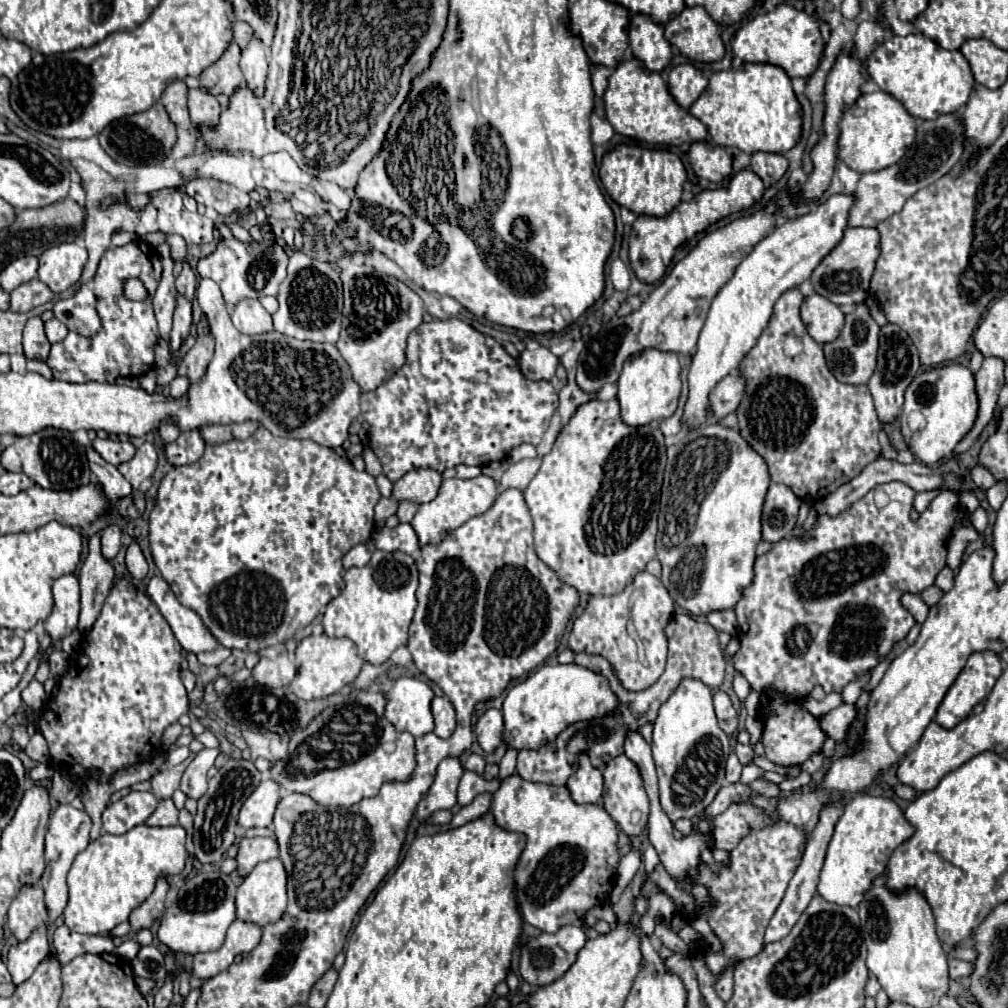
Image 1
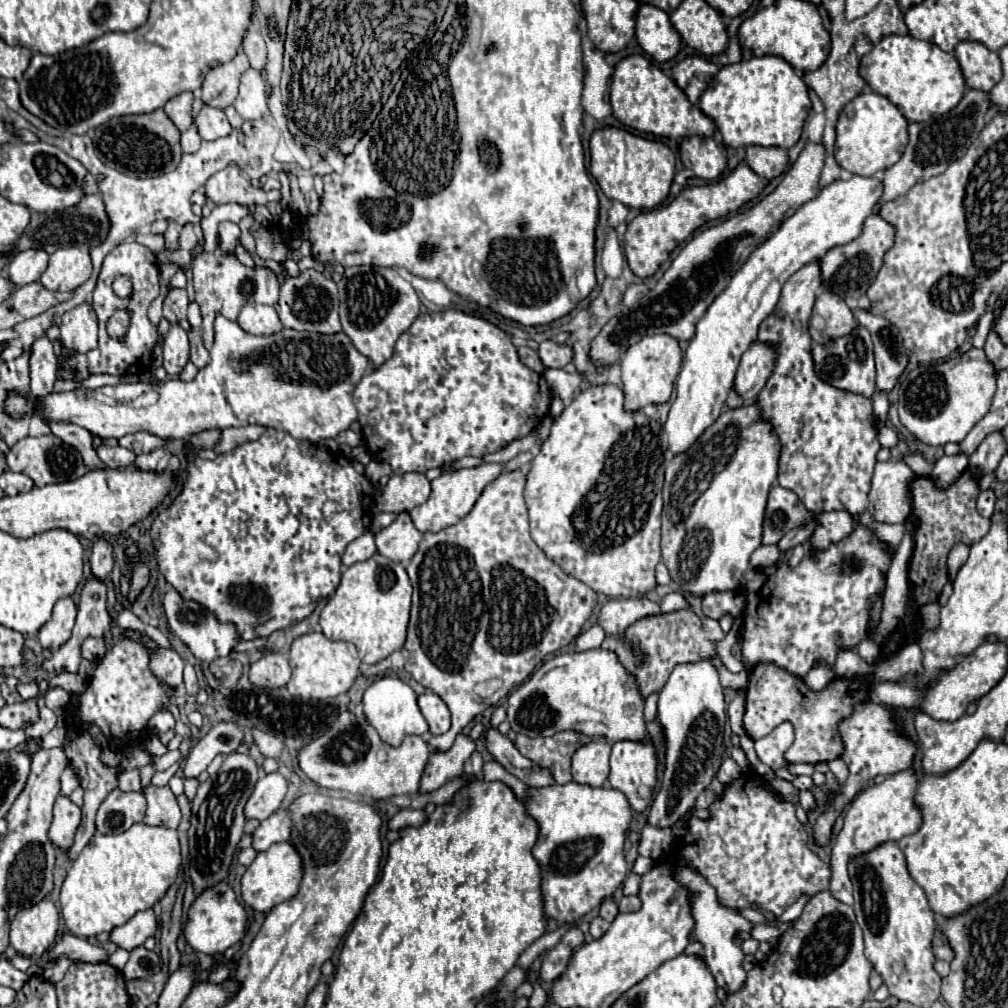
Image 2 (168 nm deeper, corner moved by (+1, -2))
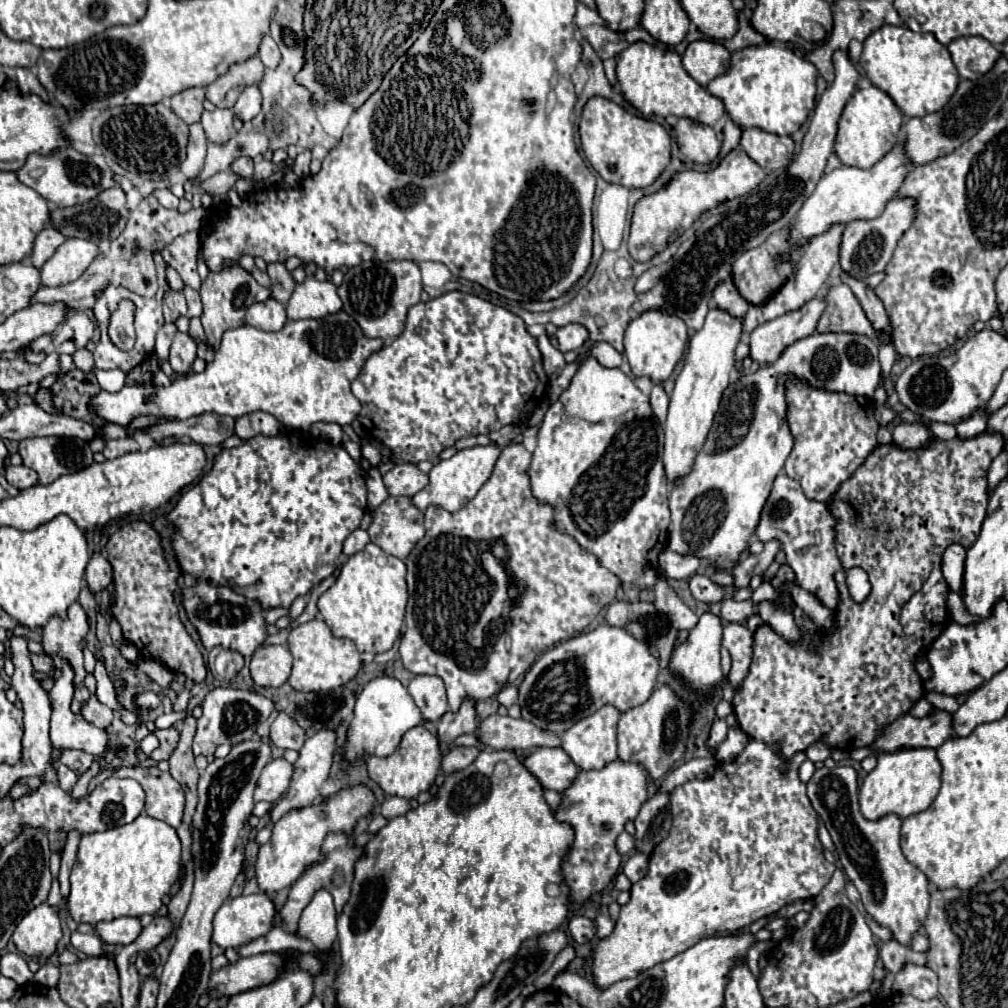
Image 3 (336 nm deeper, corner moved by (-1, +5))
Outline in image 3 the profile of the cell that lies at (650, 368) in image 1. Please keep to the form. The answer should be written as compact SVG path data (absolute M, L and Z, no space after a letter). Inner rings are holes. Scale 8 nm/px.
M649 310L629 322L625 332L625 358L629 360L633 376L647 376L657 384L663 384L671 378L675 364L683 358L685 344L689 340L687 326L681 318L661 314L659 310Z

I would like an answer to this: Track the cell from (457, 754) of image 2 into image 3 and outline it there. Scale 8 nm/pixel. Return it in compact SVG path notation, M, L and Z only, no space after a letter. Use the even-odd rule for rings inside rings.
M465 702L457 714L447 712L439 722L437 722L437 740L441 746L441 752L447 754L453 748L455 738L463 734L475 734L479 722L475 716L475 704Z

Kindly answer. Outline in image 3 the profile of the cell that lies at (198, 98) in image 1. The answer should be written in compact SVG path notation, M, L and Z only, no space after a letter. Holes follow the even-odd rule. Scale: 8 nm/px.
M215 108L211 112L205 110L203 116L201 116L201 124L203 124L207 138L211 142L217 142L217 144L227 142L235 134L231 110L221 110L221 108Z

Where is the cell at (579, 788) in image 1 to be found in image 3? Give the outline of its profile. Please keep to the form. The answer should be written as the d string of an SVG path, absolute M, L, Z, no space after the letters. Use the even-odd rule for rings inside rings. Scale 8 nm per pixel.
M603 706L597 710L597 714L591 714L589 718L583 718L581 722L573 724L563 736L561 736L561 748L571 756L571 760L581 768L581 770L601 770L609 762L617 758L617 720L619 712L613 710L613 706Z

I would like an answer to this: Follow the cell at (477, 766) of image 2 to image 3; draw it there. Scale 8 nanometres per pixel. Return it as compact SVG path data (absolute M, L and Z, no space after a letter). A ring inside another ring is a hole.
M457 746L457 748L453 748L449 754L445 754L441 768L443 768L445 774L453 774L453 772L463 770L465 766L473 764L477 756L479 756L479 750L477 750L477 748L463 748L463 746Z

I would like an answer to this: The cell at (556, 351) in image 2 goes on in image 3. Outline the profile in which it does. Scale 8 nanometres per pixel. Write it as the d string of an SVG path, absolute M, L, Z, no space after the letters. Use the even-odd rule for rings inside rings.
M569 324L569 326L557 328L557 332L549 340L559 352L565 354L569 350L579 350L587 342L587 338L589 334L581 324Z

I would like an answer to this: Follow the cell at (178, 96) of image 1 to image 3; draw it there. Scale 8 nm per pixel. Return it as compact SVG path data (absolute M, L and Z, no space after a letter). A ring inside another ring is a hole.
M187 88L171 96L169 106L185 124L193 124L201 118L203 100L205 100L205 88Z

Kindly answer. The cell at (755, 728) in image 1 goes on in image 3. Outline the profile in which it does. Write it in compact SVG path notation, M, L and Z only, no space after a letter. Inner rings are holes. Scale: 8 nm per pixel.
M751 740L745 746L745 750L737 756L735 762L719 764L711 778L707 778L707 780L691 780L691 782L685 782L685 784L681 784L681 786L677 786L673 790L673 794L671 794L673 828L671 828L669 836L663 842L659 842L655 846L655 850L651 852L649 872L639 882L635 882L631 886L631 900L625 906L621 906L621 916L615 922L613 934L593 942L593 964L591 964L591 970L593 970L593 984L597 988L609 988L609 986L613 986L619 980L635 978L641 972L645 972L645 970L653 968L655 964L661 964L661 962L681 954L683 950L691 948L693 944L697 944L699 940L703 940L707 936L713 936L719 930L733 932L737 928L749 926L751 922L755 922L759 918L775 914L777 910L781 910L783 906L791 904L793 900L815 898L823 890L823 886L829 882L829 878L833 876L837 866L823 858L823 846L821 846L821 842L817 838L817 812L813 810L813 806L811 806L809 798L807 798L805 784L797 778L797 770L799 770L797 764L801 764L803 760L805 760L805 752L795 754L791 760L787 760L781 754L781 742L757 742L757 740Z

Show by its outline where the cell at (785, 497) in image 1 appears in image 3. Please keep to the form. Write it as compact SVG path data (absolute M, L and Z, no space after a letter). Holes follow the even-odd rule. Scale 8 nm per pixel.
M779 474L775 478L771 496L767 498L767 504L761 512L761 520L757 526L757 536L763 542L769 542L773 538L783 542L783 550L787 556L787 564L797 576L797 582L807 592L815 592L819 600L829 608L837 610L839 604L839 592L833 580L833 574L837 572L837 552L835 552L835 536L837 536L837 518L831 514L829 504L809 500L801 486L789 478L787 474Z

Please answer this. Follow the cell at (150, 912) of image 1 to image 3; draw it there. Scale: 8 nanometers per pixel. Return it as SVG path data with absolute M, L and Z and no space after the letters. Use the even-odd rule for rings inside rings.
M127 916L127 918L117 918L111 922L99 922L97 924L97 934L103 942L107 944L131 944L135 938L141 934L143 926L137 916Z

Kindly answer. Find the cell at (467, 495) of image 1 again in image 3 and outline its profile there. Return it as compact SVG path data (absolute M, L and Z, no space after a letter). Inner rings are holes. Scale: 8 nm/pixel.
M475 446L475 448L465 448L465 450L459 450L453 458L449 460L441 460L439 464L433 466L433 470L429 472L429 484L417 492L411 500L413 504L425 512L429 506L441 506L445 508L447 512L457 512L461 506L465 506L475 494L477 490L489 480L491 472L493 472L493 466L499 458L501 450L497 446Z

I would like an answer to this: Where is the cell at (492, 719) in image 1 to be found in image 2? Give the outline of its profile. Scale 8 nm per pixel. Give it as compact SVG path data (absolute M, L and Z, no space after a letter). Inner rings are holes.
M499 705L493 713L491 719L491 729L487 731L487 749L493 753L495 761L499 761L511 775L515 775L517 779L521 779L523 783L527 783L529 787L547 787L547 785L555 785L555 777L551 773L551 769L541 767L537 763L533 763L531 759L523 757L515 745L503 737L497 727L501 721L505 721L507 711L503 705Z

